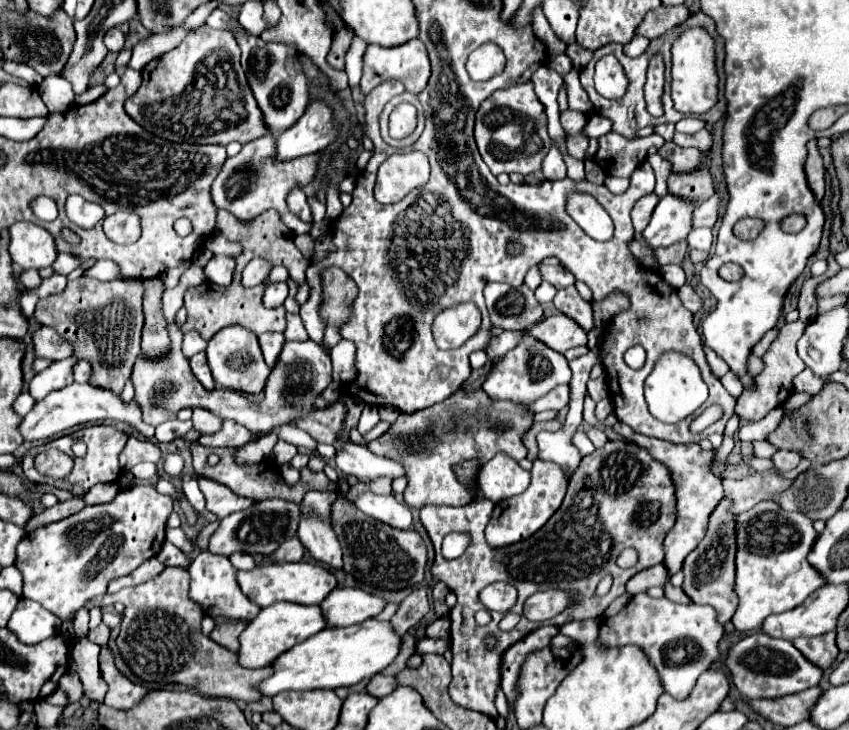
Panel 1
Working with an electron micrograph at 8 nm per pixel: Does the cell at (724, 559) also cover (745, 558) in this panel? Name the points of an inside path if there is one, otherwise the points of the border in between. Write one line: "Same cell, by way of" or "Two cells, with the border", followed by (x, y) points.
Two cells, with the border (731, 621), (739, 603), (739, 597), (735, 590), (737, 514)

